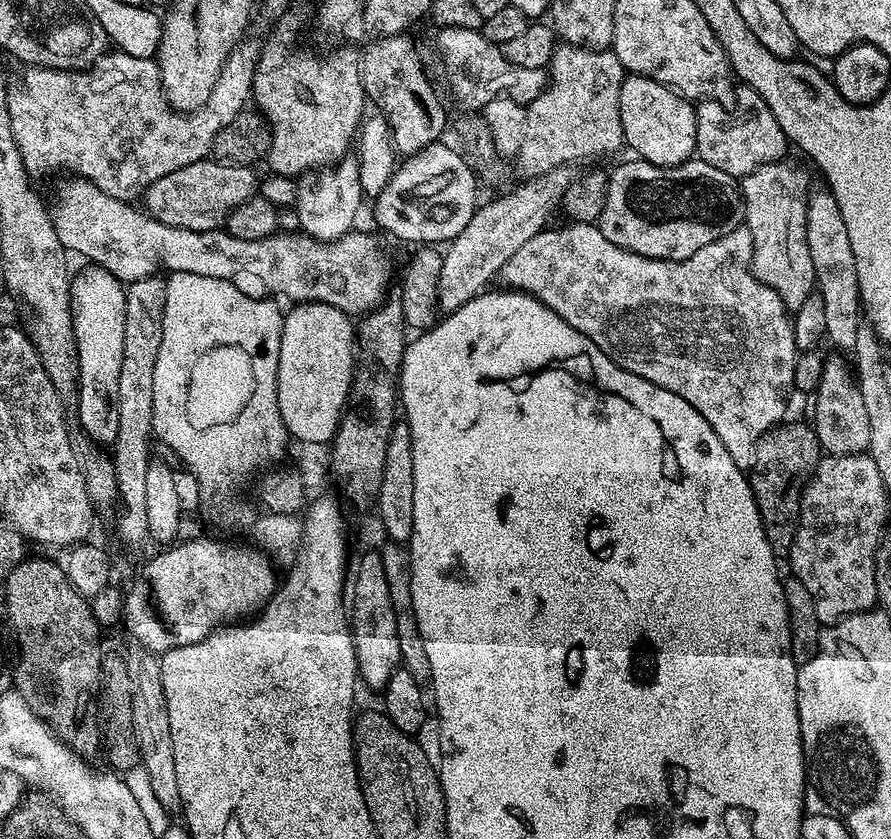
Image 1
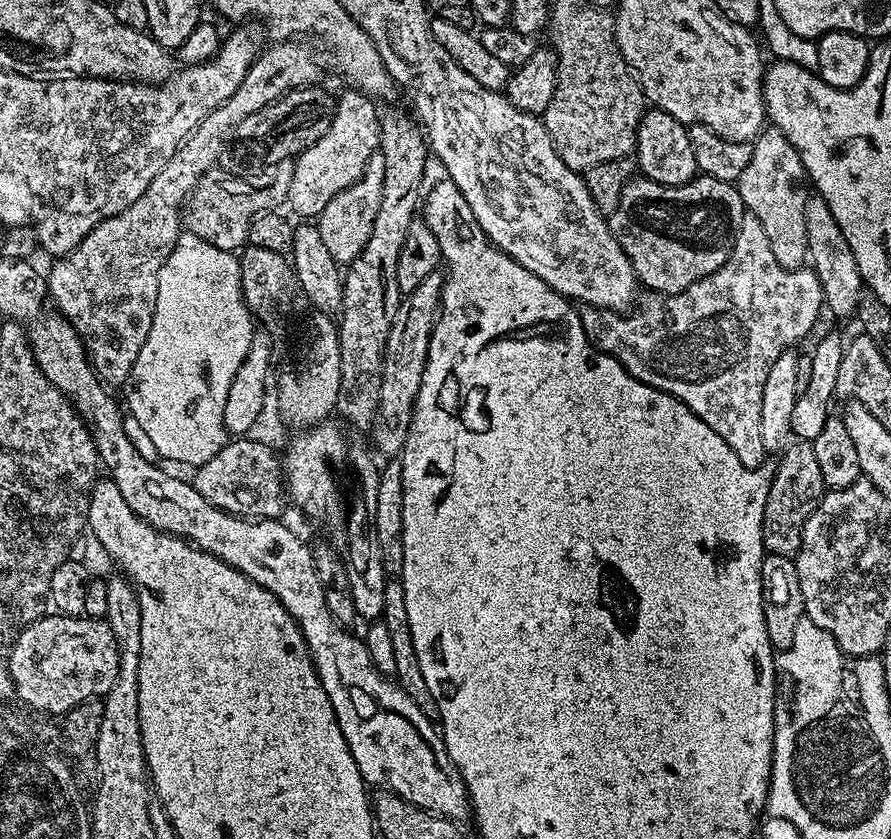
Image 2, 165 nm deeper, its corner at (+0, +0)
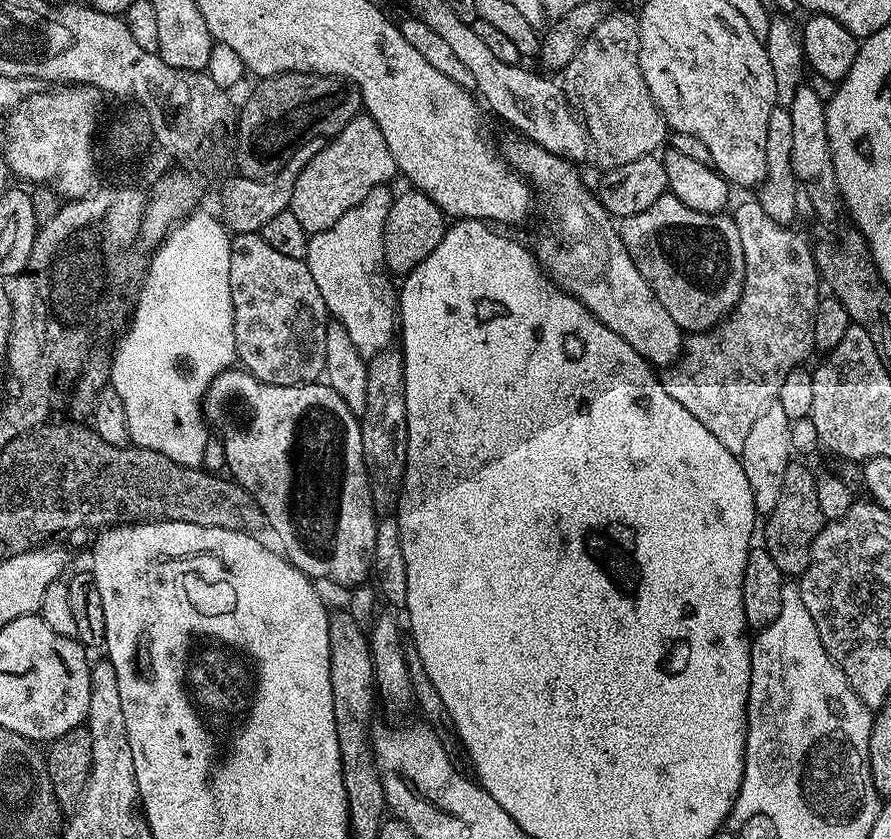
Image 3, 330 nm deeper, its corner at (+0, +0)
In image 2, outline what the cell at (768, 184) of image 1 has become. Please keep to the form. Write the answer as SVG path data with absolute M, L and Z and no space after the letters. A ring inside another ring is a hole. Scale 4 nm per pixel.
M771 126L765 127L752 144L750 162L735 185L747 215L762 222L762 230L766 230L766 238L770 238L770 250L774 250L774 258L778 258L783 268L805 267L808 260L806 202L810 188L806 183L802 158L798 158L798 150L786 142L786 134Z

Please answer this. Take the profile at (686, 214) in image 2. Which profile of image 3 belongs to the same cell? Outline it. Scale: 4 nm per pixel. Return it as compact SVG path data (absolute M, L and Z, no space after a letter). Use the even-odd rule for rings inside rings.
M665 194L646 210L621 219L618 231L634 266L685 333L709 332L734 310L744 289L744 255L731 215L690 210L686 202Z

